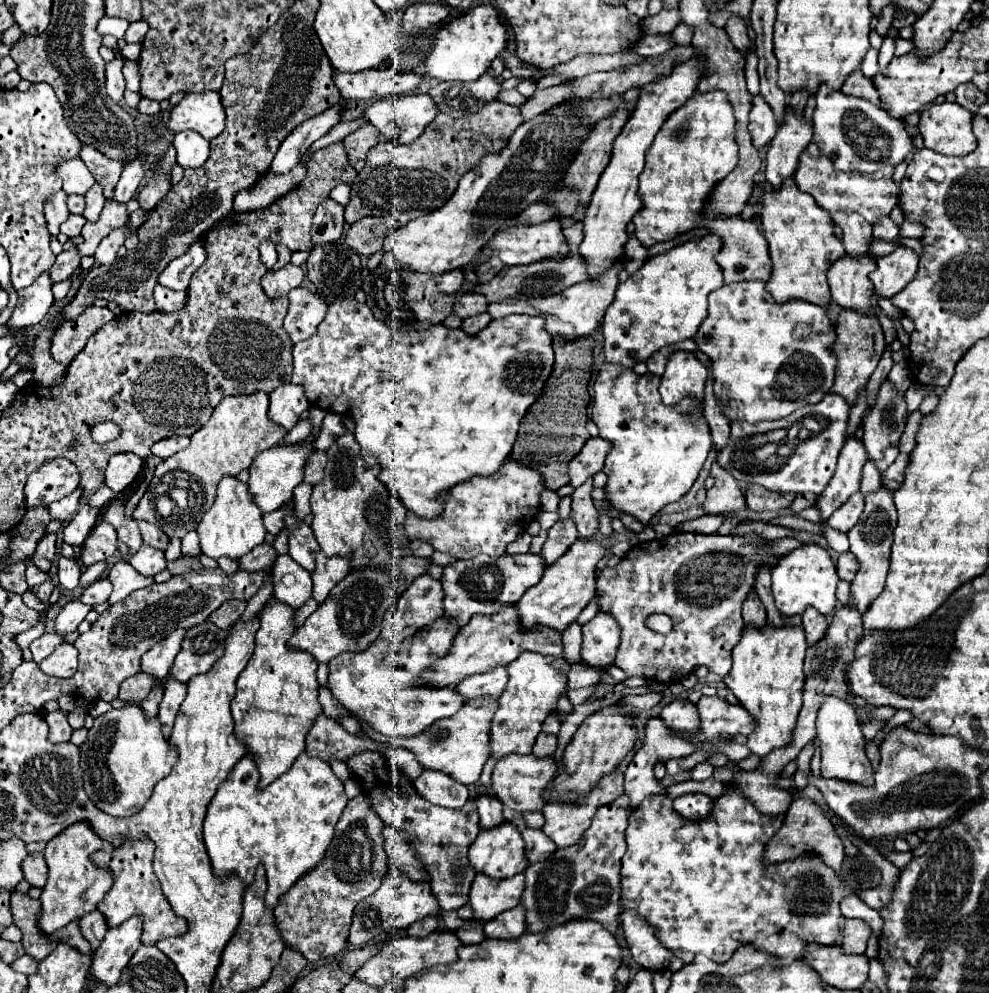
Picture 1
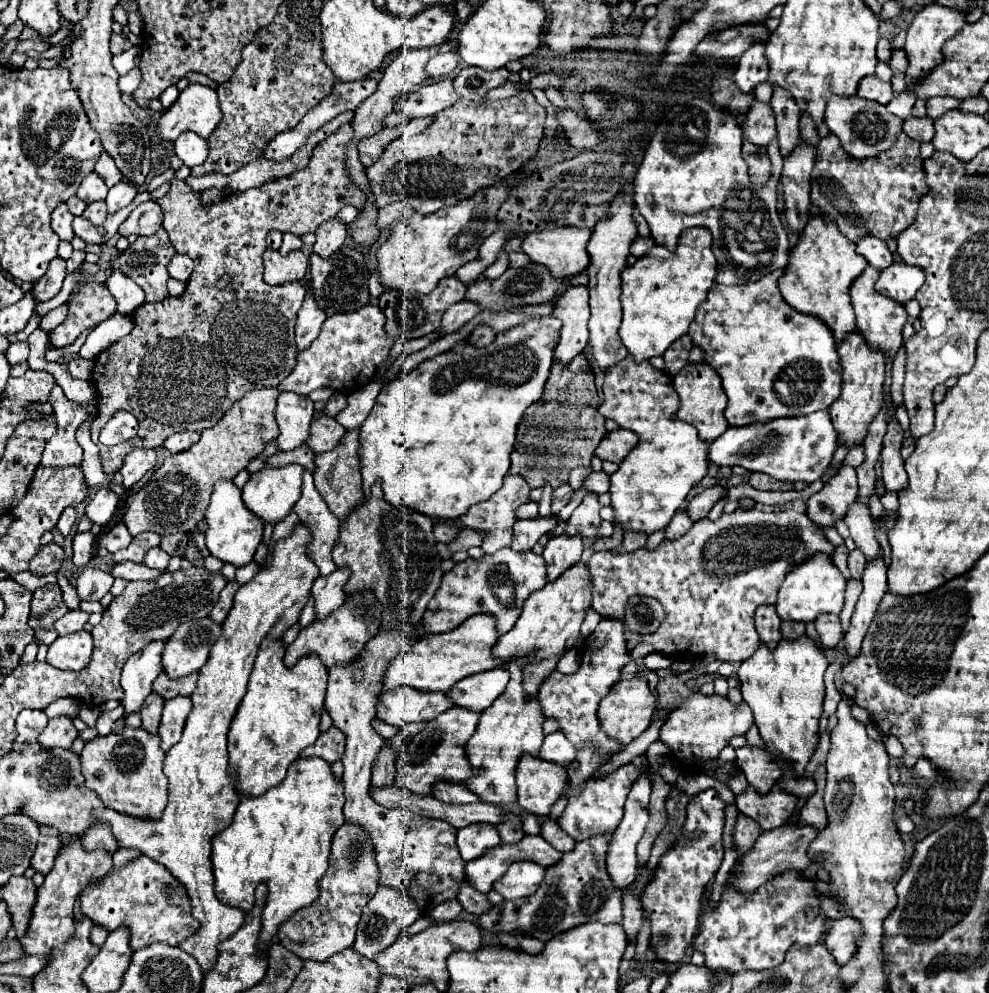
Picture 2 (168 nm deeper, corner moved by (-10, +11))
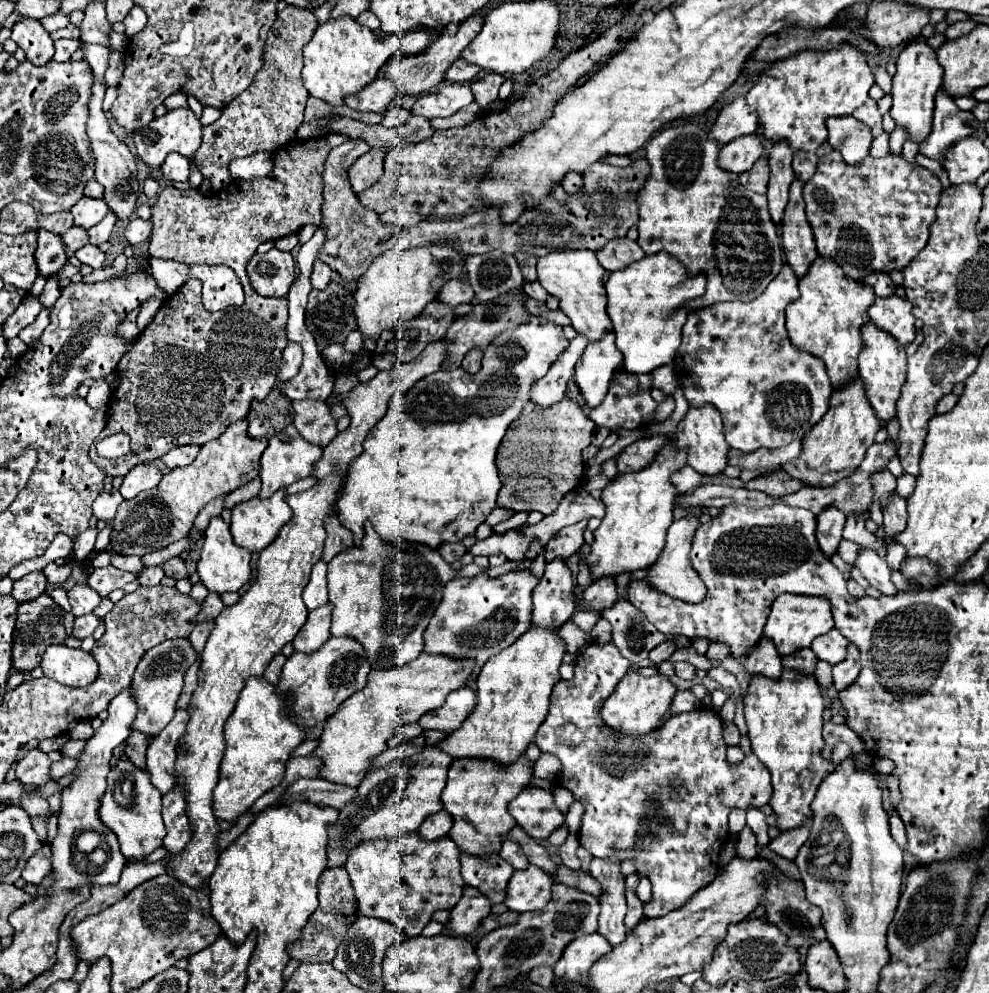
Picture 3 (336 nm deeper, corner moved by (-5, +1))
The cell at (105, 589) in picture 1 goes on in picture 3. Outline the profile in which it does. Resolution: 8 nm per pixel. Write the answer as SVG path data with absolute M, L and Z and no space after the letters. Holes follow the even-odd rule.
M74 585L68 591L68 599L70 599L70 605L72 605L72 613L76 617L92 613L102 601L102 597L96 591L92 591L92 587L88 587L88 585Z

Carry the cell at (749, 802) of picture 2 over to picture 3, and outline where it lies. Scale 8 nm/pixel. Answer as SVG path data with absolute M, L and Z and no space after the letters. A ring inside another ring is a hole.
M744 827L740 831L740 843L736 847L736 853L738 855L748 855L748 857L756 855L756 835L750 827Z

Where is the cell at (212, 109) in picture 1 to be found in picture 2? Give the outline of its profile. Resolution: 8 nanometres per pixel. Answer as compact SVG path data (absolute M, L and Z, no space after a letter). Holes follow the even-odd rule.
M189 85L181 91L177 101L165 109L155 129L165 141L177 141L177 137L185 131L193 131L207 139L219 121L221 109L217 93L205 85Z

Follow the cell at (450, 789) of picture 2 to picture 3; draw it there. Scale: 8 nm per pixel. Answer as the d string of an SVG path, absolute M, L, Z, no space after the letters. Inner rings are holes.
M438 811L438 813L432 813L420 825L420 835L424 835L424 839L438 839L440 835L448 835L452 825L454 825L452 815L448 815L448 811Z

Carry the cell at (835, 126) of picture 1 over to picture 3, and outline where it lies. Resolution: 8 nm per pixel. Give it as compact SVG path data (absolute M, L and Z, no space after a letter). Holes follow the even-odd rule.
M828 117L826 129L828 143L832 145L832 149L842 153L846 163L856 165L870 155L870 145L874 139L872 131L856 117Z

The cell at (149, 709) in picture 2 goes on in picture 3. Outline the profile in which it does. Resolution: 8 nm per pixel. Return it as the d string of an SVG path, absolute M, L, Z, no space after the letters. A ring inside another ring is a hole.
M132 731L132 735L126 741L126 757L132 759L132 763L136 763L138 767L146 767L146 749L148 749L148 735L144 735L142 731Z

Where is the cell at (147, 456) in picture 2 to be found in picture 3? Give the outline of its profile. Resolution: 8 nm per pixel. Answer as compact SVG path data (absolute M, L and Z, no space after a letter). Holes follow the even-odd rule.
M142 463L142 465L136 465L128 471L128 475L124 477L122 481L122 487L120 487L120 493L124 499L132 499L136 497L138 493L142 491L148 491L152 487L156 487L160 483L162 475L160 471L152 465L152 463Z

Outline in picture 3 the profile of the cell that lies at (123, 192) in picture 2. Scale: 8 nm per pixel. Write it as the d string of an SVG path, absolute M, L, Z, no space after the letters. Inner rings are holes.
M108 211L108 215L98 225L94 225L90 229L90 243L92 245L100 245L100 243L108 241L110 239L110 233L112 233L112 229L116 225L116 221L118 221L118 217L114 215L114 211Z

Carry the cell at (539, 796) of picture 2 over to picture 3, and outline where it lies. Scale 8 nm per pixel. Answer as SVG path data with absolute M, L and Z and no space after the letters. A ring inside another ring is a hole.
M526 787L508 805L516 823L534 839L544 841L548 835L564 823L564 815L554 805L554 797L548 789Z

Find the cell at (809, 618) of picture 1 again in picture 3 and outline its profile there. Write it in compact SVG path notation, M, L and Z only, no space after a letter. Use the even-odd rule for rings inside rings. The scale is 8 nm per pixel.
M832 629L826 635L820 635L812 641L812 651L818 655L818 659L824 659L828 663L840 663L846 655L846 645L848 639L844 639L844 635L840 635L840 631Z

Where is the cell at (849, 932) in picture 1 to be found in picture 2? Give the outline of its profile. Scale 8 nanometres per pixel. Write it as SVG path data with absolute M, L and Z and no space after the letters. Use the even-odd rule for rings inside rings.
M851 917L835 919L829 923L823 943L827 945L829 953L835 957L837 965L845 965L853 957L857 949L855 939L859 935L861 935L861 925Z

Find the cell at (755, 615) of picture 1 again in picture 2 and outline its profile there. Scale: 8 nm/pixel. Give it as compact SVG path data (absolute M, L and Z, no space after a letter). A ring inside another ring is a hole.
M761 605L755 613L755 627L759 633L759 639L767 649L775 649L777 643L781 641L781 631L779 631L779 617L775 613L773 605Z

